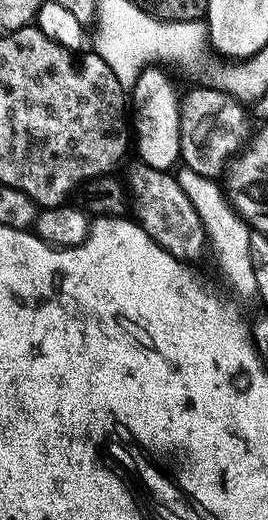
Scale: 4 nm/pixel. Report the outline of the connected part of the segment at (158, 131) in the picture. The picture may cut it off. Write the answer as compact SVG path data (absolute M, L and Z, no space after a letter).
M149 67L140 74L138 80L130 90L130 124L132 127L132 138L134 150L137 150L137 159L152 168L169 171L173 163L176 164L180 157L180 116L179 99L172 95L172 84L165 71L159 67Z

